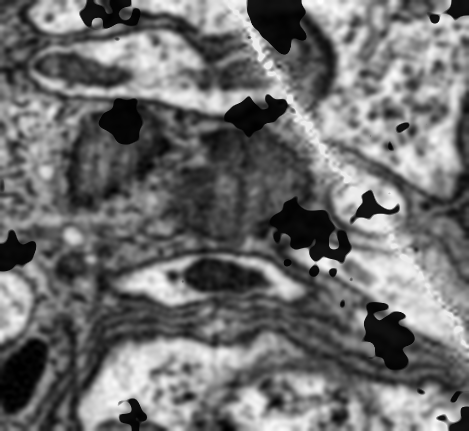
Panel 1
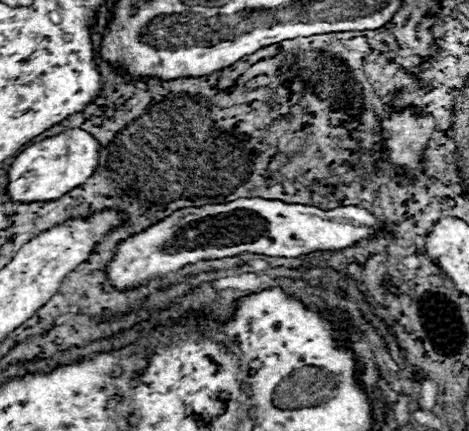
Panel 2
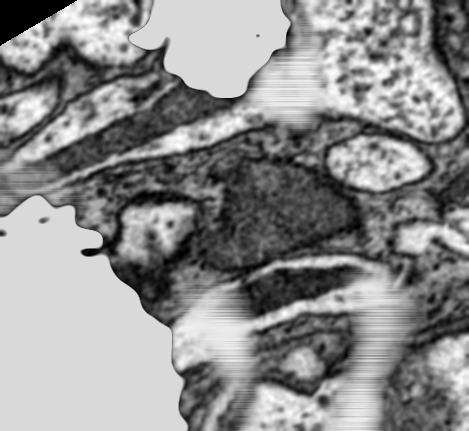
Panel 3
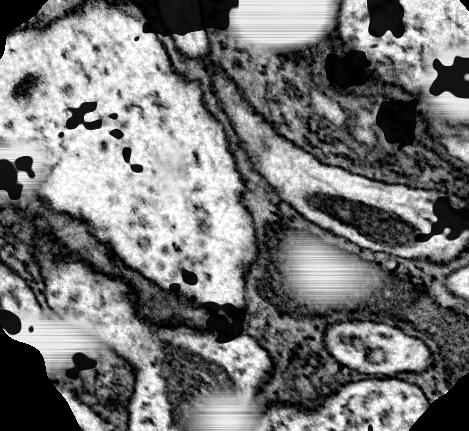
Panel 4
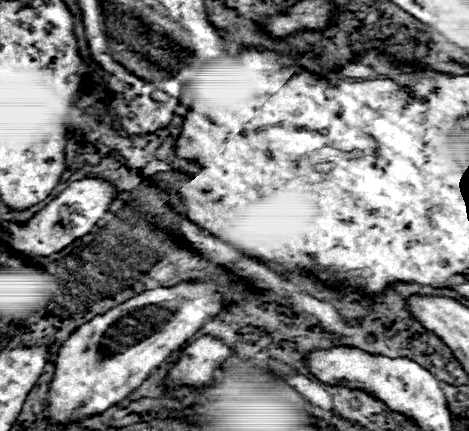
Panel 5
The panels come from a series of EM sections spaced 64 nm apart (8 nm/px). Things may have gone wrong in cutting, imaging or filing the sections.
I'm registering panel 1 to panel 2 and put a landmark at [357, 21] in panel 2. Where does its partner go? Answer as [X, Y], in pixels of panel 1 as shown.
[83, 88]

